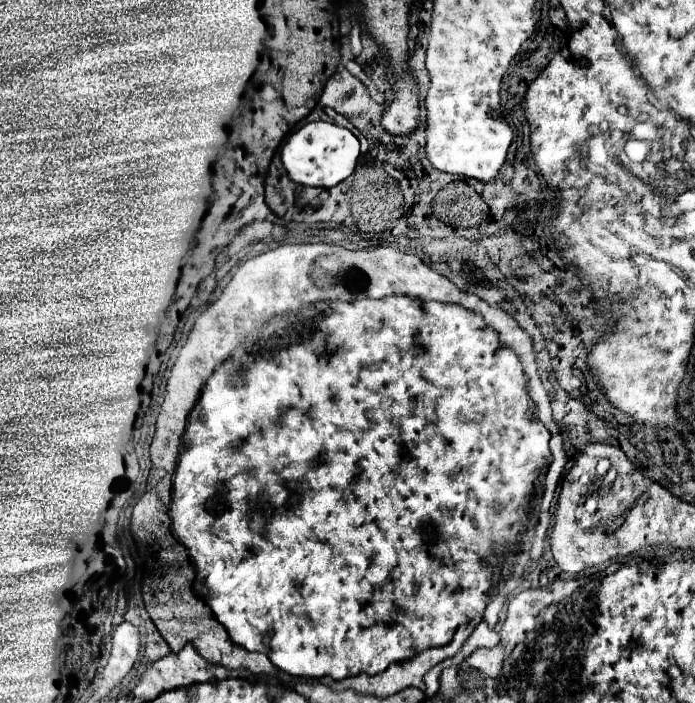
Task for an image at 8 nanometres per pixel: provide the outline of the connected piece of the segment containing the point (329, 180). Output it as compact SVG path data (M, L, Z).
M316 121L300 127L296 133L292 133L284 147L282 147L282 163L290 175L292 181L306 185L306 187L334 187L346 177L350 177L356 169L360 157L360 143L358 139L344 127L338 127L334 123Z

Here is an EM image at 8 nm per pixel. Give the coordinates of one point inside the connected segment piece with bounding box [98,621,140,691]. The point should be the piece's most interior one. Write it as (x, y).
(126, 641)

